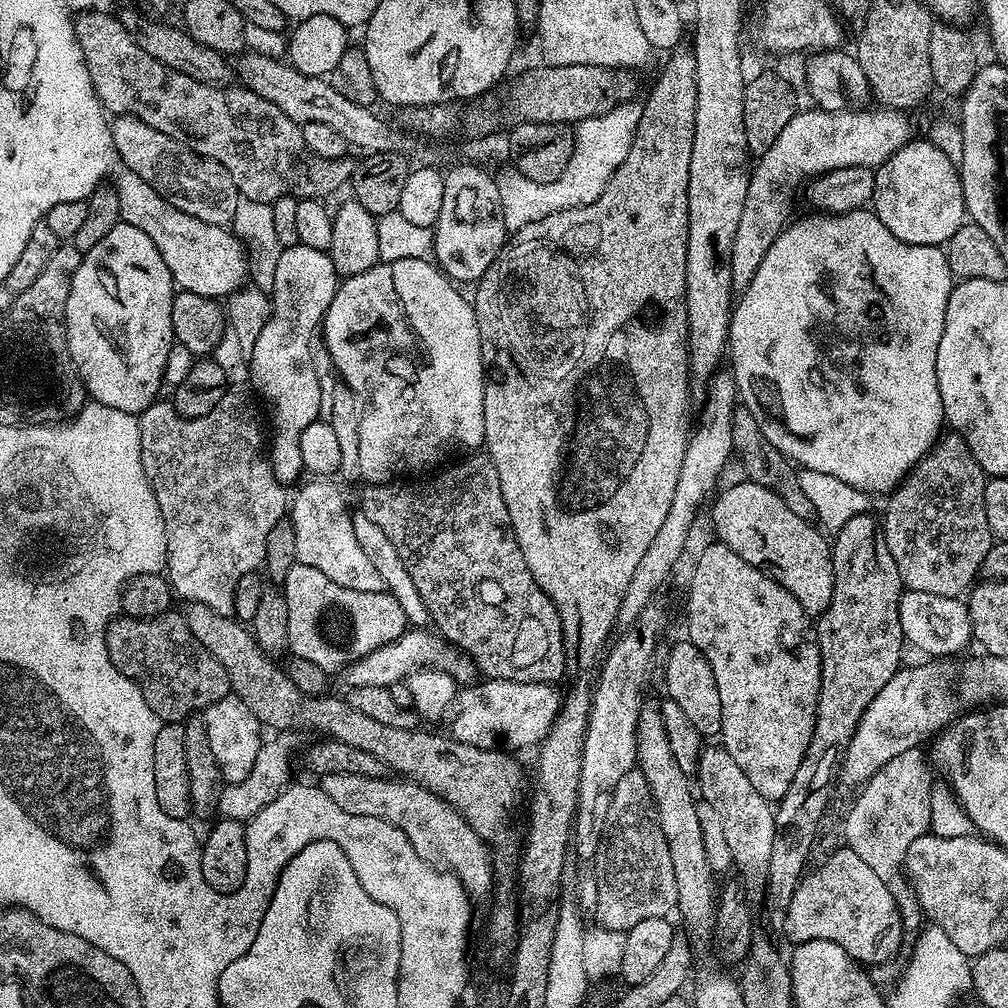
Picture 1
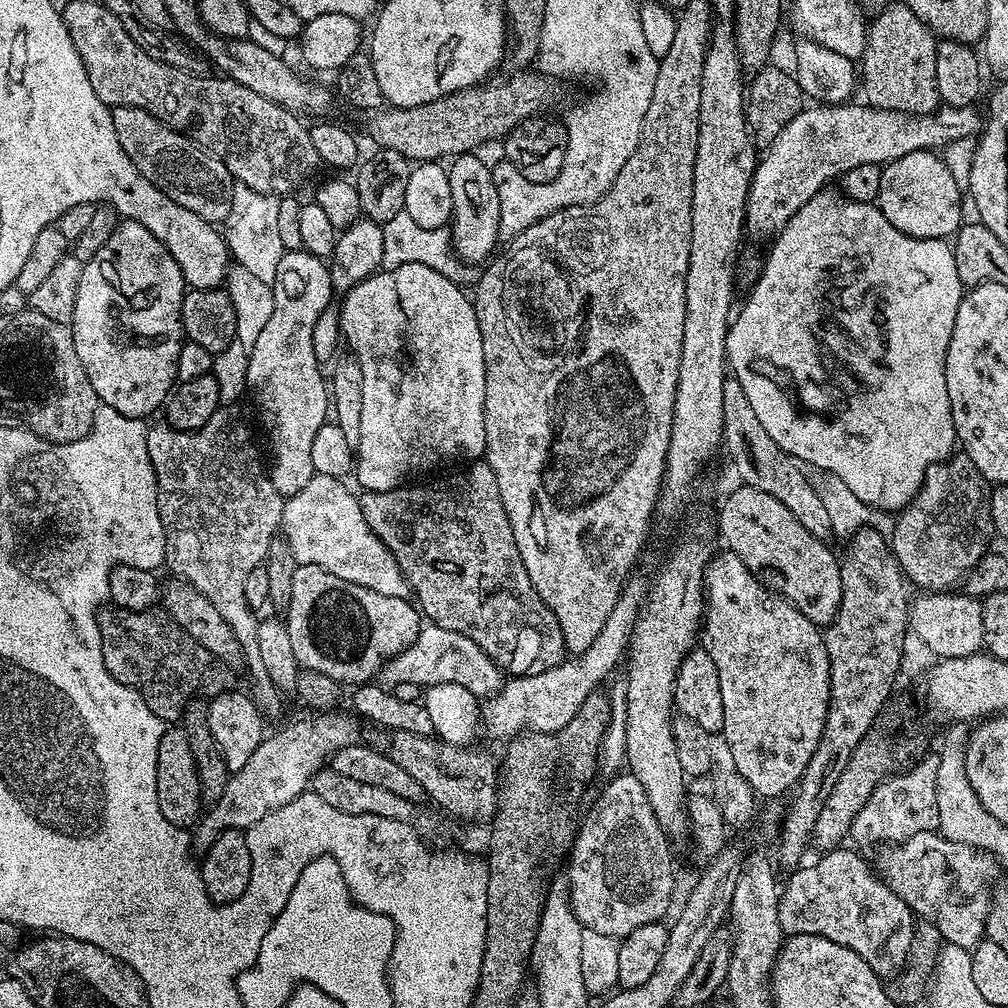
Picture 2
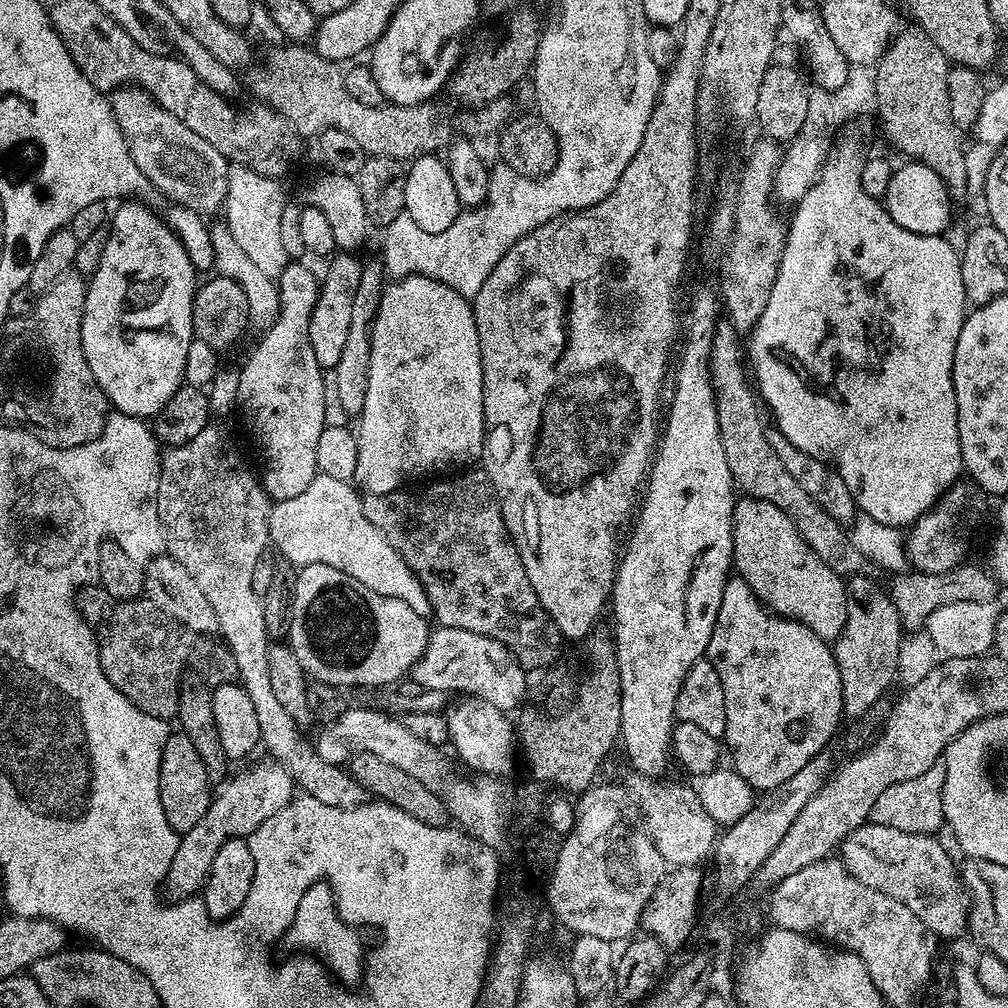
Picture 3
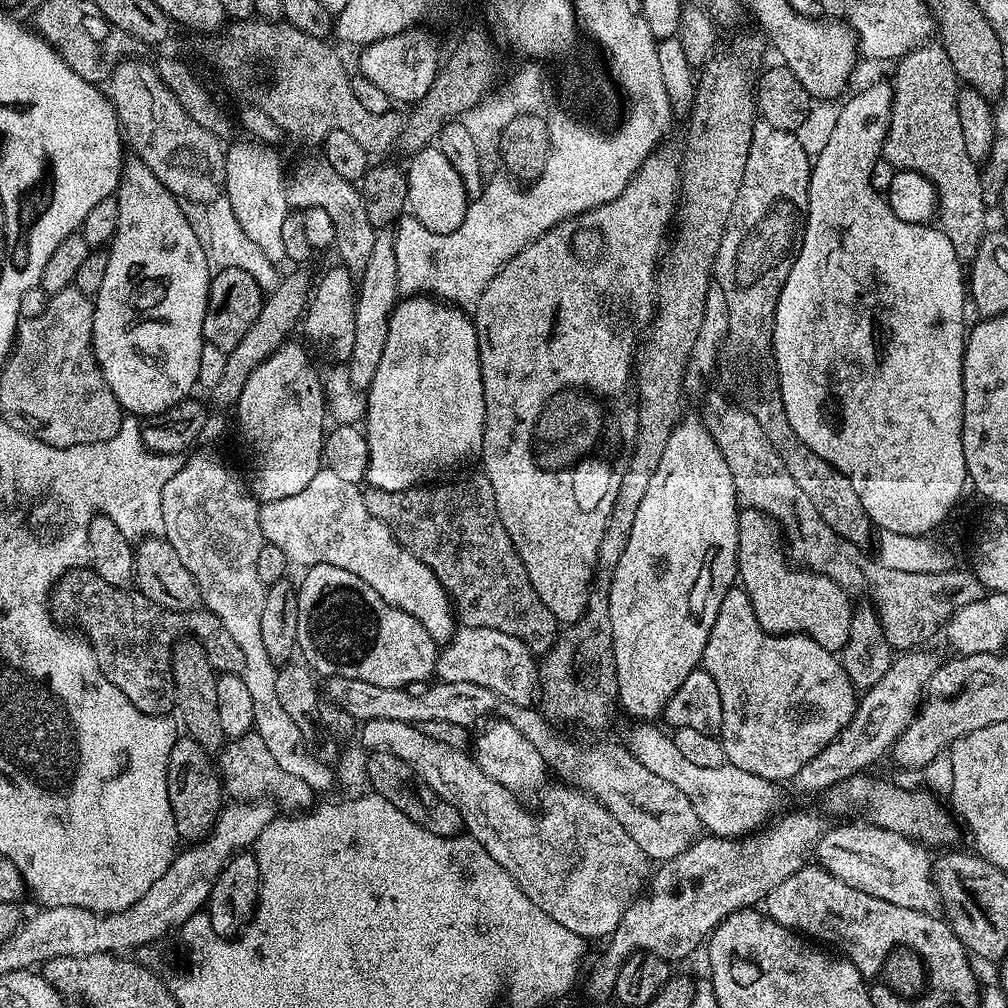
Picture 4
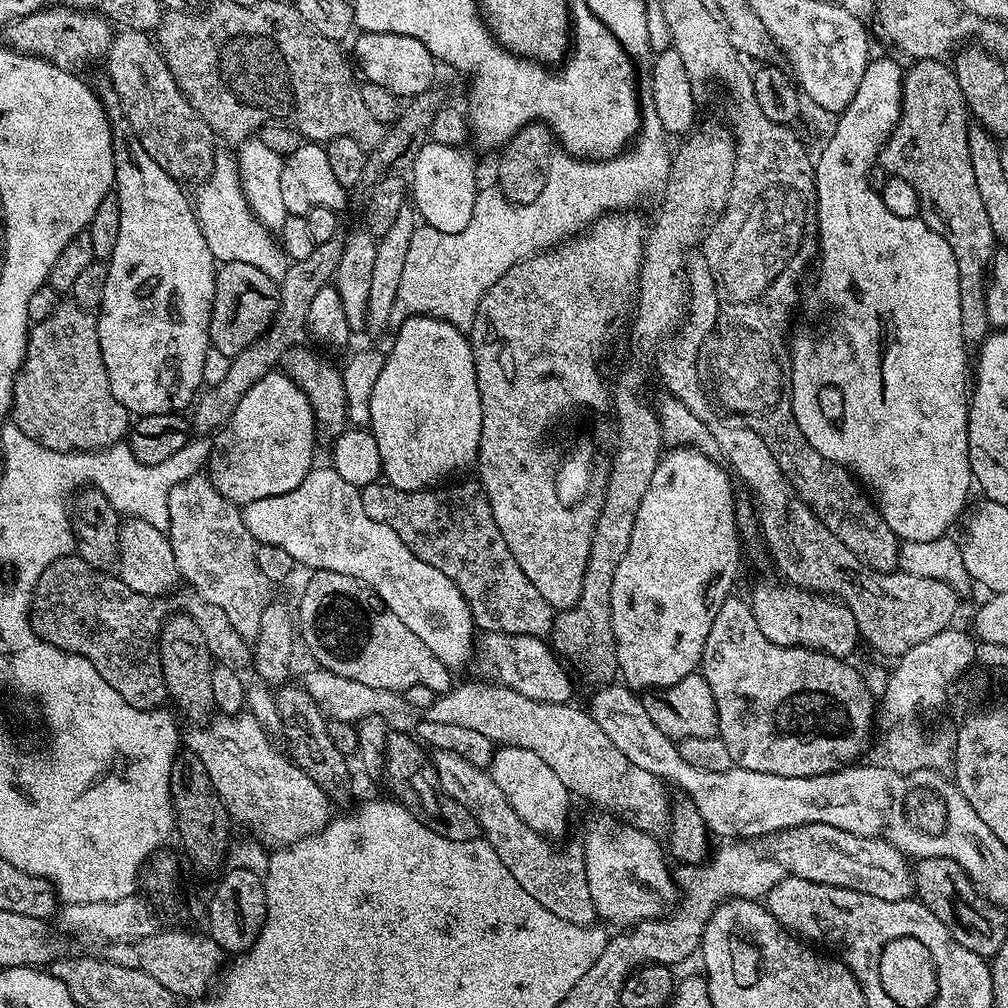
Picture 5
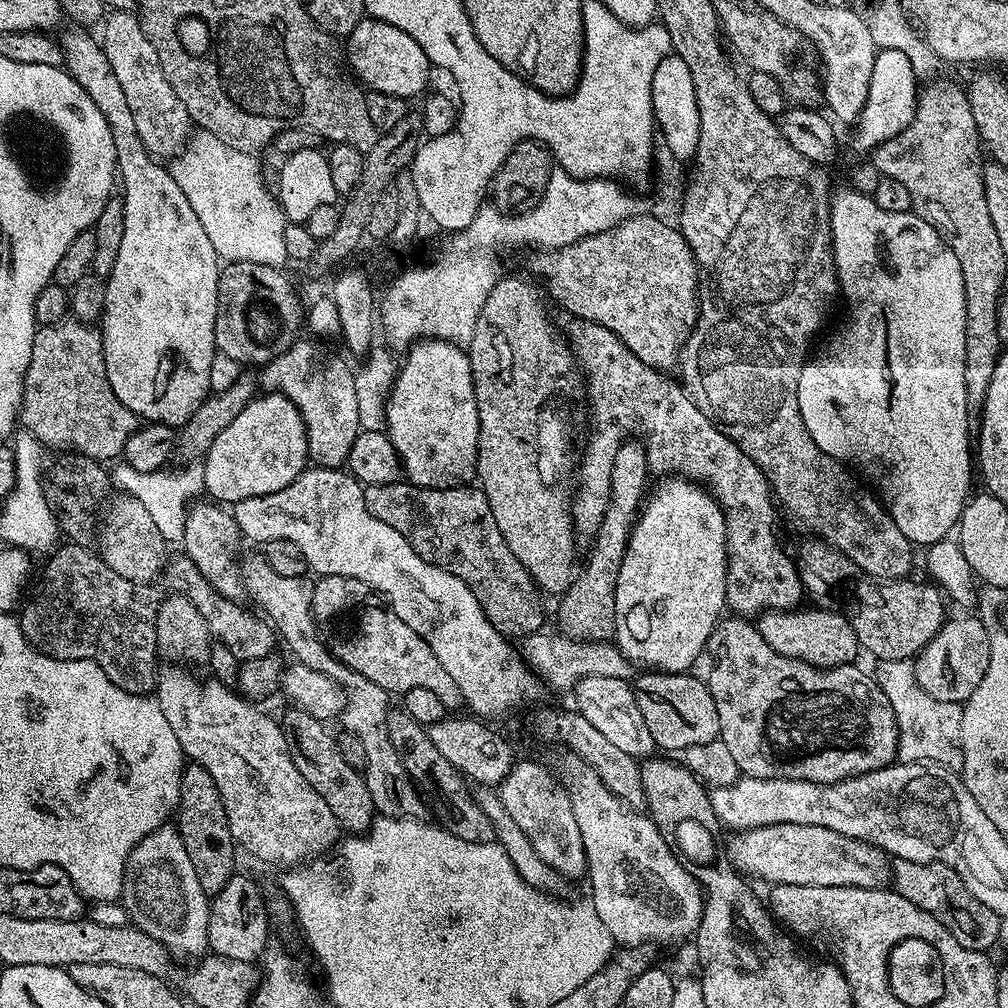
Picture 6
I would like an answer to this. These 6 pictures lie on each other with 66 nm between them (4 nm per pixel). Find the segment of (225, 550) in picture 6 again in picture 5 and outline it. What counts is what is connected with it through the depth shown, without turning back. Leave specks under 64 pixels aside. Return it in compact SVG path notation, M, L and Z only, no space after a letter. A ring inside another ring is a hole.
M197 474L172 488L168 495L168 509L170 522L166 535L172 544L181 577L185 581L189 580L196 587L195 593L206 598L206 602L221 608L226 618L230 618L230 624L245 638L259 636L266 624L265 585L260 579L260 571L256 565L257 542L246 528L241 505L224 498L207 475Z

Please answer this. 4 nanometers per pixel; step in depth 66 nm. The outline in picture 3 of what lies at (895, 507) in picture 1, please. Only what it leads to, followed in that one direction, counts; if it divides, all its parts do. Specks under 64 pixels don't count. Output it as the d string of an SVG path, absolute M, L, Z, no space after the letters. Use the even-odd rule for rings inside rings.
M957 482L937 500L929 512L924 512L912 523L906 532L908 563L917 572L942 574L954 570L965 563L968 552L968 539L984 516L985 493L971 482Z

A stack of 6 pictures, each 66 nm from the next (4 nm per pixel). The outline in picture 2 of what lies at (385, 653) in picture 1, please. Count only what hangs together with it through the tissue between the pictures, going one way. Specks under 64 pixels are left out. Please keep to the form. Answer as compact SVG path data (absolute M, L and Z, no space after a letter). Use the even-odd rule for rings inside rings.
M428 622L421 627L418 638L411 646L384 665L382 680L388 686L400 682L418 683L421 686L454 682L457 686L466 686L466 690L470 690L470 694L478 698L487 698L500 690L502 670L485 654L482 646L466 638L466 634L458 634L454 630L446 630Z

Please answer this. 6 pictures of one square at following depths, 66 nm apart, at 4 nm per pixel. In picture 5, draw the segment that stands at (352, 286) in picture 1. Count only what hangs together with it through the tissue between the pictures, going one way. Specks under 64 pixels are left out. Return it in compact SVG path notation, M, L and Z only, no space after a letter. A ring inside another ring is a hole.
M409 316L403 323L372 388L369 425L378 442L383 479L398 490L423 492L447 481L447 476L462 471L467 464L477 463L482 438L482 398L478 394L472 341L461 329L433 316Z

